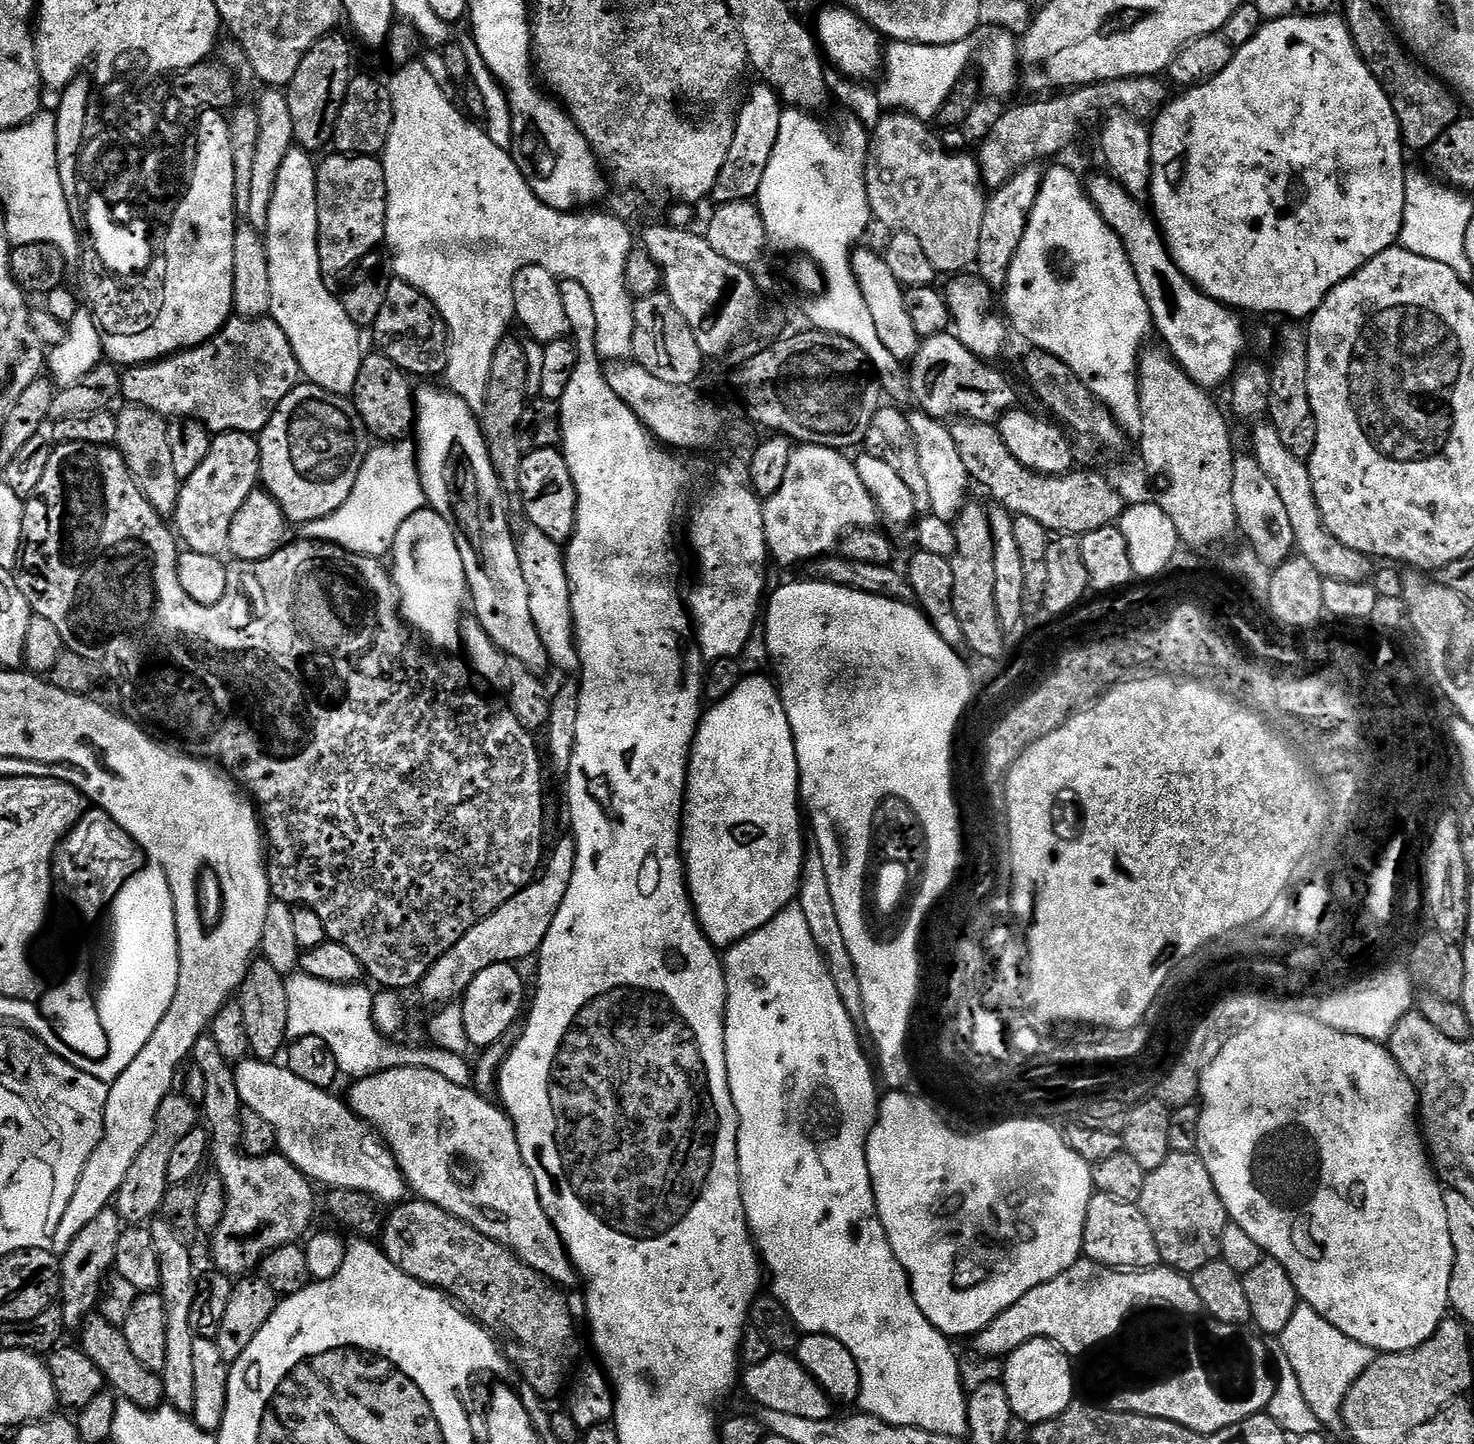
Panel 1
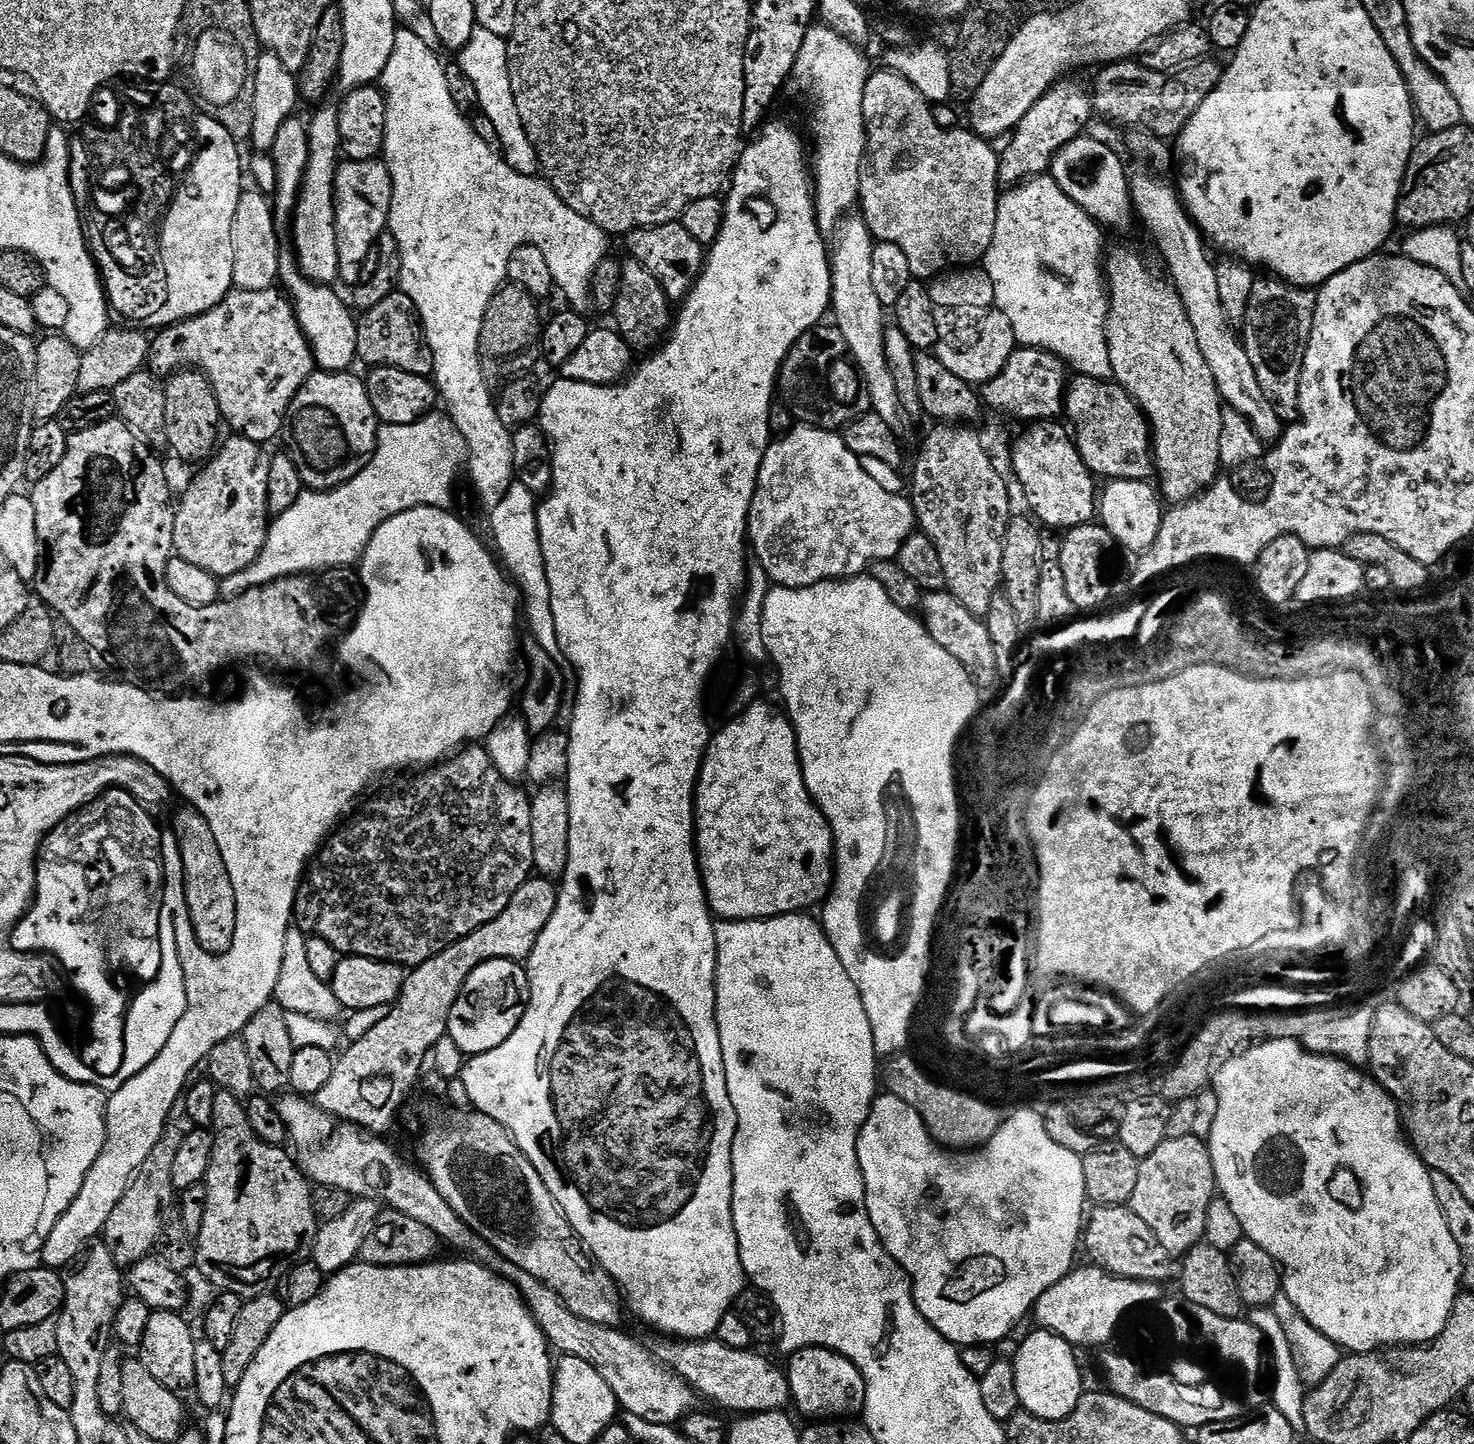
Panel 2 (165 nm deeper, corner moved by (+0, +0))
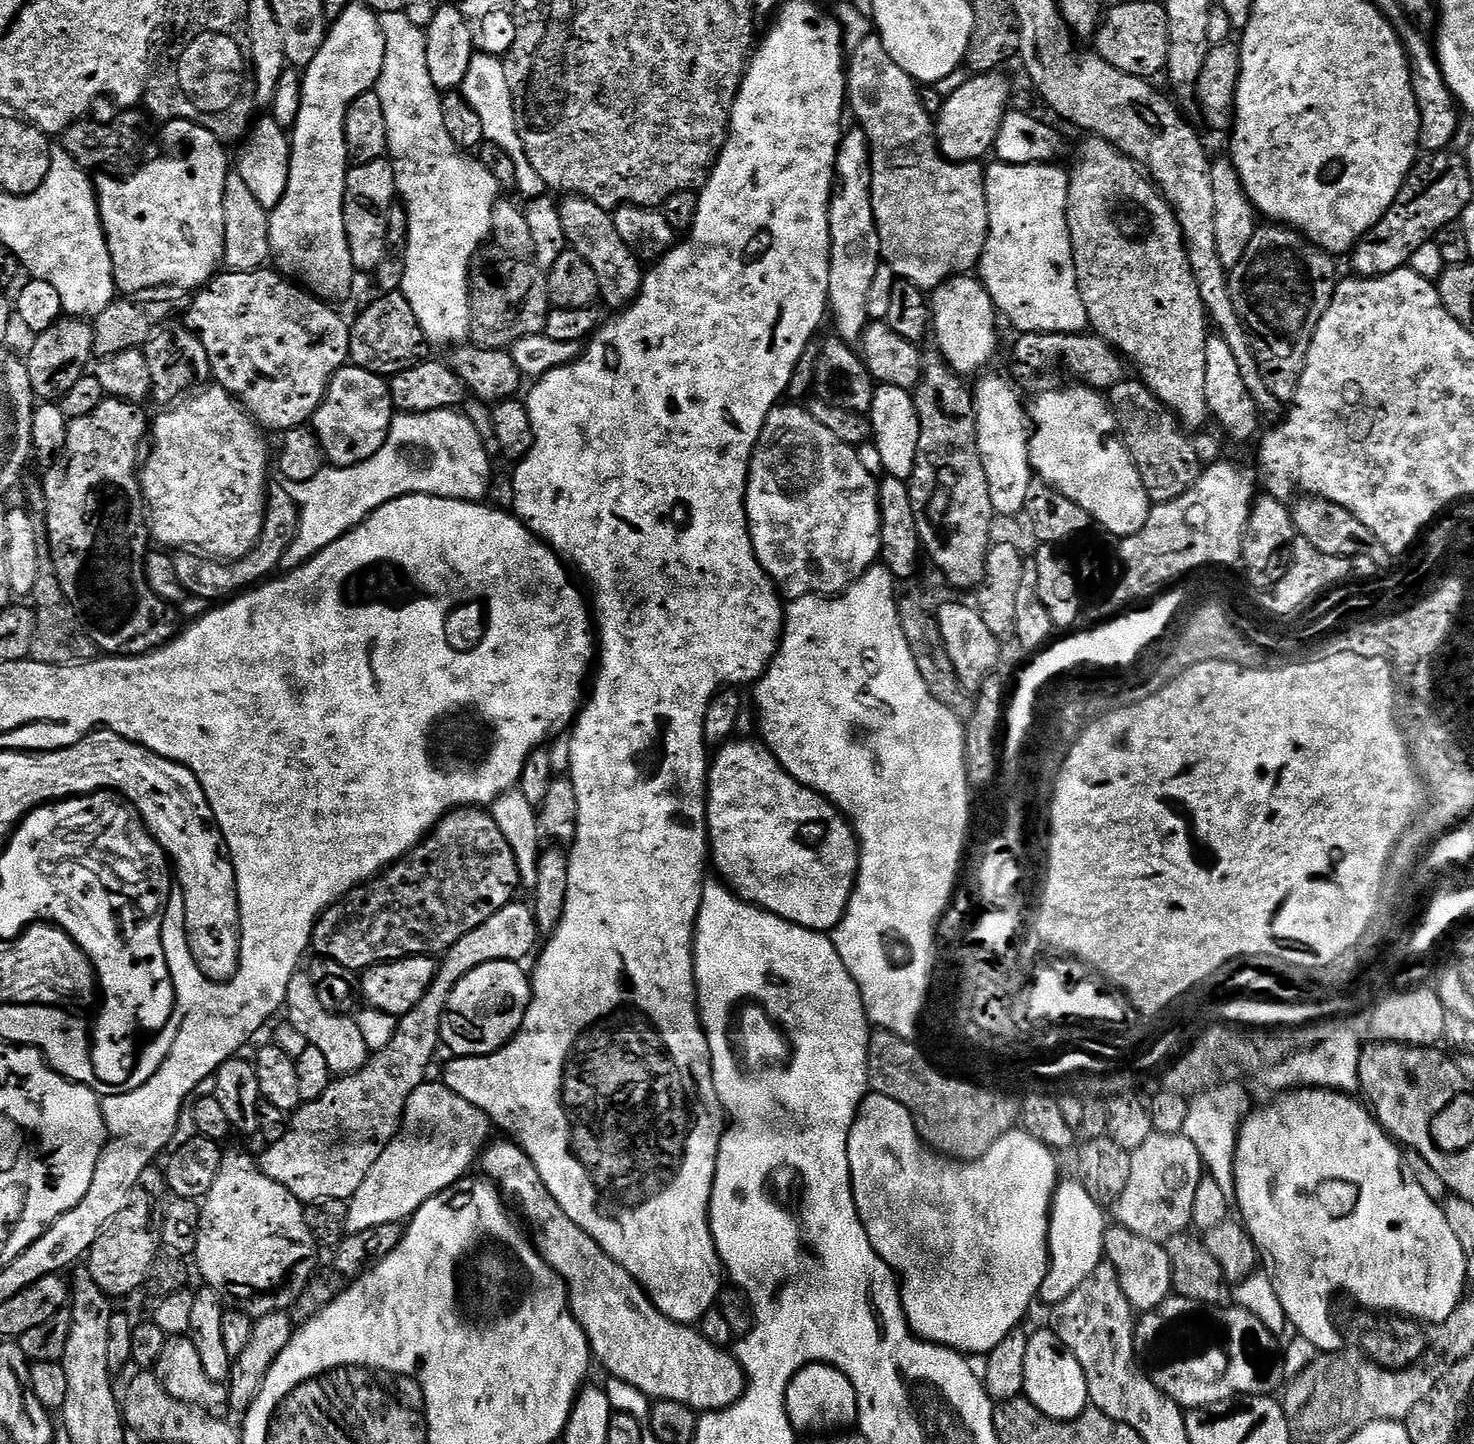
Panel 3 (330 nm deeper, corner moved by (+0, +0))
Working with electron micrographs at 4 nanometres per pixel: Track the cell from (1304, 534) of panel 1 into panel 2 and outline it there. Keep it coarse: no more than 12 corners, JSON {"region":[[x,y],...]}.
{"region":[[1133,171],[1133,213],[1182,298],[1220,399],[1282,435],[1179,191]]}

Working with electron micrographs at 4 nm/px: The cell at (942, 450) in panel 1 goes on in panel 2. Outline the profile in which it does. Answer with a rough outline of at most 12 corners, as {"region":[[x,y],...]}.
{"region":[[850,214],[834,233],[831,309],[871,411],[903,429],[886,362],[876,241]]}

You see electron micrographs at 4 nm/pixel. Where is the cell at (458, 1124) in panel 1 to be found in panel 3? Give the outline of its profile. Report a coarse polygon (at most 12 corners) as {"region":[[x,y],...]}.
{"region":[[519,1144],[478,1168],[568,1285],[595,1363],[700,1414],[742,1399],[735,1355],[659,1312],[566,1218]]}

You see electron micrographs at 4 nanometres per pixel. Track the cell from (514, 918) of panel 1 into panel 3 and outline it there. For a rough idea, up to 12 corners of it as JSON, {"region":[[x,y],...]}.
{"region":[[533,909],[486,918],[363,1068],[291,1113],[260,1169],[351,1200],[400,1131],[470,970],[537,951]]}

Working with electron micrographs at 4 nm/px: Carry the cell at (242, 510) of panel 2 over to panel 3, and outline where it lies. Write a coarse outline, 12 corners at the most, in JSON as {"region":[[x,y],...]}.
{"region":[[283,483],[266,489],[256,560],[175,557],[187,595],[224,602],[283,565],[300,512]]}

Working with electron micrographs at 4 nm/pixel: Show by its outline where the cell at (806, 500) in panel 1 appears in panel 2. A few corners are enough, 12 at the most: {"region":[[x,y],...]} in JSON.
{"region":[[839,431],[769,443],[747,543],[805,588],[895,560],[917,528]]}

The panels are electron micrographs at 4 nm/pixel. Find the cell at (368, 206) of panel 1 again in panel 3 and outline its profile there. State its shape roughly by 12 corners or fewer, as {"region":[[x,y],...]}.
{"region":[[391,159],[349,167],[344,225],[357,273],[390,255]]}

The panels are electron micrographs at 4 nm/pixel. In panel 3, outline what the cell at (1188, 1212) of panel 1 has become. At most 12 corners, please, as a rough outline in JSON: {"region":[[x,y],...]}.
{"region":[[1157,1131],[1130,1153],[1119,1227],[1189,1231],[1206,1169],[1196,1140]]}

